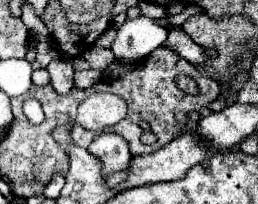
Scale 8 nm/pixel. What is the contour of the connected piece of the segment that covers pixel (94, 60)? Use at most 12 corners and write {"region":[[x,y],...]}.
{"region":[[96,45],[83,57],[93,70],[105,70],[116,58]]}

